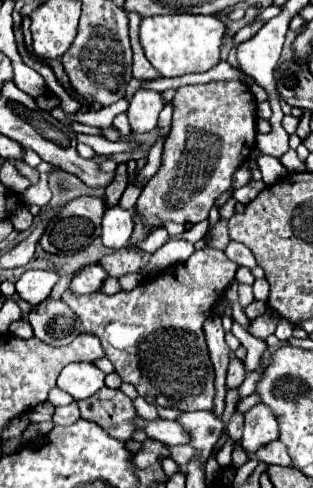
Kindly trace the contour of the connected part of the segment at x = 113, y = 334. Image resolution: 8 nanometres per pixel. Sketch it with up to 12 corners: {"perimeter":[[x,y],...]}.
{"perimeter":[[218,249],[134,291],[62,295],[152,405],[212,409]]}

